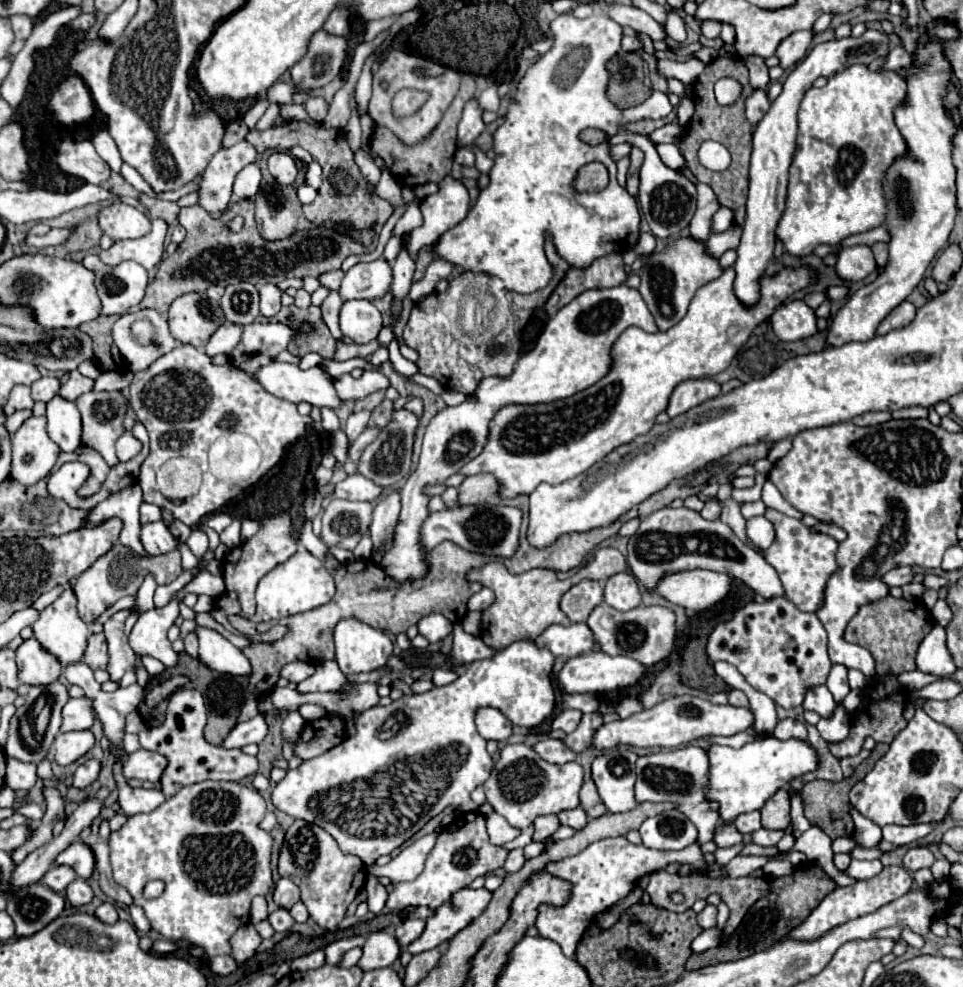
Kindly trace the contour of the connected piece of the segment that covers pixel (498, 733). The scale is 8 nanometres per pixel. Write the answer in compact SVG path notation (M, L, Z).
M481 708L477 712L477 730L485 740L503 742L511 736L513 724L495 708Z

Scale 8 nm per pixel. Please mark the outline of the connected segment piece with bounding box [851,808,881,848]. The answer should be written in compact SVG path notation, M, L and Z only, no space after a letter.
M851 808L851 814L853 814L853 820L855 820L855 836L853 836L855 842L863 848L875 848L881 840L881 828L877 824L873 824L871 820L865 820L853 808Z

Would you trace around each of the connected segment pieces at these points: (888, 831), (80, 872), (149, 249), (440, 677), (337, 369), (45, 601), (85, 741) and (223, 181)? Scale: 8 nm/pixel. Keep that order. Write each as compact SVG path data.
M939 822L913 824L913 826L885 826L883 828L883 838L893 842L893 844L897 844L897 846L909 846L909 844L925 838L937 826L939 826Z
M73 842L53 862L53 866L61 864L71 866L79 878L89 878L93 874L93 852L83 842Z
M153 220L153 228L147 236L141 236L137 240L119 240L109 250L103 250L99 258L101 262L113 266L123 260L133 260L139 262L145 270L151 270L155 264L161 262L165 234L167 224L163 220Z
M437 668L437 670L433 672L433 684L435 684L435 686L447 686L447 684L451 684L455 678L457 678L457 672L453 672L453 670Z
M353 358L353 360L347 360L347 362L337 362L337 360L321 360L319 362L319 368L325 370L325 374L329 374L331 378L337 378L345 372L351 372L353 368L363 368L363 370L373 370L375 366L363 358Z
M57 586L57 588L53 588L53 590L49 590L49 592L45 592L45 594L41 594L35 602L33 602L33 606L31 608L35 608L35 610L43 610L43 608L47 608L59 594L61 594L61 590L63 588L67 588L67 586Z
M81 730L81 732L69 732L69 734L57 734L53 742L53 754L55 762L61 766L73 764L77 758L85 756L95 744L95 738L91 730Z
M239 142L231 148L219 150L209 166L205 168L203 174L203 184L201 184L201 200L199 204L207 212L223 212L227 210L231 202L231 192L233 192L233 180L239 174L239 170L253 162L257 158L257 150L247 142Z

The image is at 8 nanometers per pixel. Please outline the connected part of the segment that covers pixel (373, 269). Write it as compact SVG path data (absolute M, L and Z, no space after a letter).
M385 258L355 264L343 278L339 294L351 298L379 298L391 286L391 264Z

